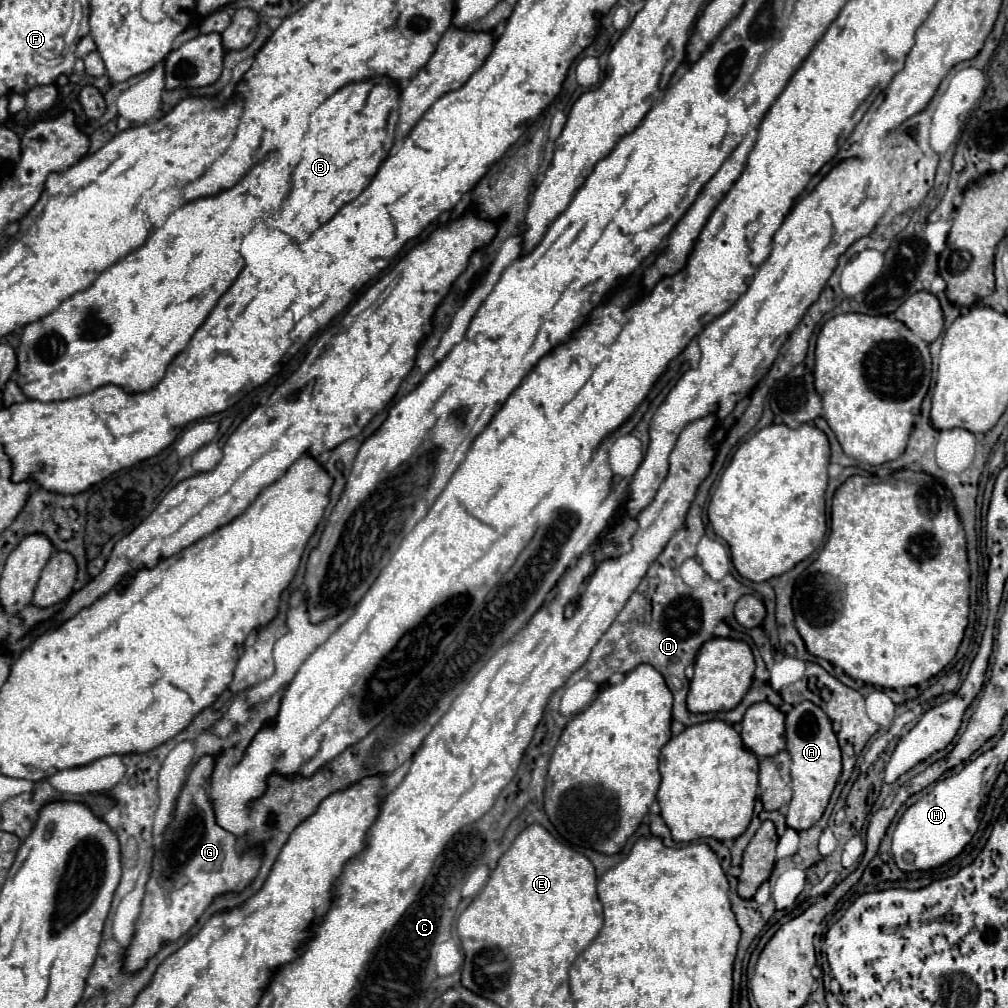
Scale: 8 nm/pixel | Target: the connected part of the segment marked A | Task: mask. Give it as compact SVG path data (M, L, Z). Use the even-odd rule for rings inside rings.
M801 702L793 706L785 714L785 738L787 752L791 754L791 784L793 798L787 810L787 826L793 830L811 828L825 812L827 802L837 784L837 776L841 772L841 750L837 744L837 736L831 728L831 720L827 714L815 706L813 702Z

